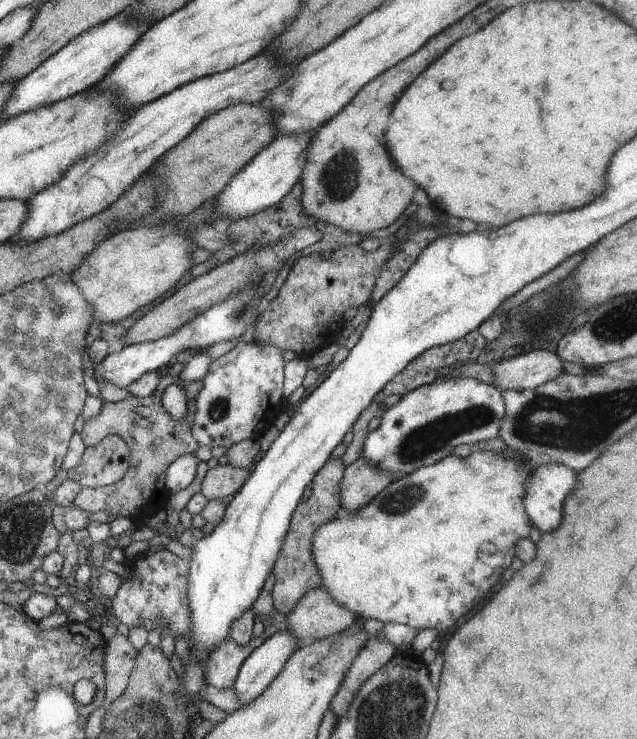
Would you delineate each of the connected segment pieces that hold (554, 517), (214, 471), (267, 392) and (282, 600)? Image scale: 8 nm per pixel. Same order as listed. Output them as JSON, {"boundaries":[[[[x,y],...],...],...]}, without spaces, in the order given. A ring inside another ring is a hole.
{"boundaries":[[[[549,462],[534,468],[526,480],[524,510],[533,526],[550,532],[560,526],[562,504],[576,488],[579,472],[563,464]]],[[[211,464],[202,482],[201,493],[208,500],[227,501],[242,488],[250,471],[249,468],[234,468],[230,464]]],[[[252,339],[240,341],[208,366],[202,388],[194,402],[192,436],[202,446],[229,449],[247,438],[259,438],[285,410],[283,396],[285,361],[283,350],[272,345],[256,344]]],[[[330,457],[310,484],[313,489],[312,498],[300,501],[292,514],[288,534],[284,536],[284,544],[280,548],[280,554],[278,554],[273,568],[275,583],[271,594],[276,612],[290,614],[304,594],[322,584],[322,576],[320,576],[314,556],[312,556],[312,538],[314,538],[317,528],[341,513],[340,480],[342,480],[346,468],[342,457],[337,460]]]]}

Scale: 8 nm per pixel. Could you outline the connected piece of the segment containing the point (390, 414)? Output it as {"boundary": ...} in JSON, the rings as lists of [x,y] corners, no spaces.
{"boundary":[[[447,378],[422,385],[405,394],[400,402],[396,402],[392,408],[384,412],[380,426],[367,434],[360,458],[368,460],[372,468],[394,472],[397,477],[404,476],[421,466],[434,464],[445,456],[453,454],[454,448],[459,444],[473,446],[476,442],[496,437],[504,412],[505,404],[501,390],[492,384],[484,384],[476,378]]]}

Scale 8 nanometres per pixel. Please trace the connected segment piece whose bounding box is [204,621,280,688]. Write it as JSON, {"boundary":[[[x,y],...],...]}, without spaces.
{"boundary":[[[272,621],[265,626],[260,636],[253,637],[246,646],[240,646],[232,638],[226,638],[222,644],[218,644],[218,648],[212,648],[212,654],[204,662],[205,680],[216,688],[232,688],[244,660],[278,630],[278,622]]]}

